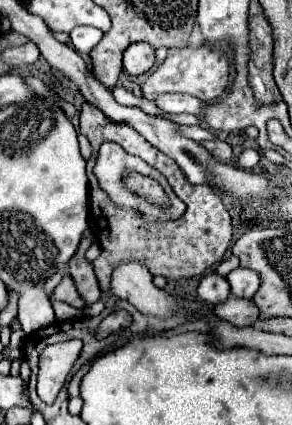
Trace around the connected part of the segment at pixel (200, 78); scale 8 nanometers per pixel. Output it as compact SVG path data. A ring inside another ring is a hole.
M206 43L200 47L170 49L164 63L142 83L142 95L144 99L154 103L156 97L162 93L188 93L198 97L204 103L212 103L226 91L228 75L230 75L230 61L226 51L222 49L216 49Z

